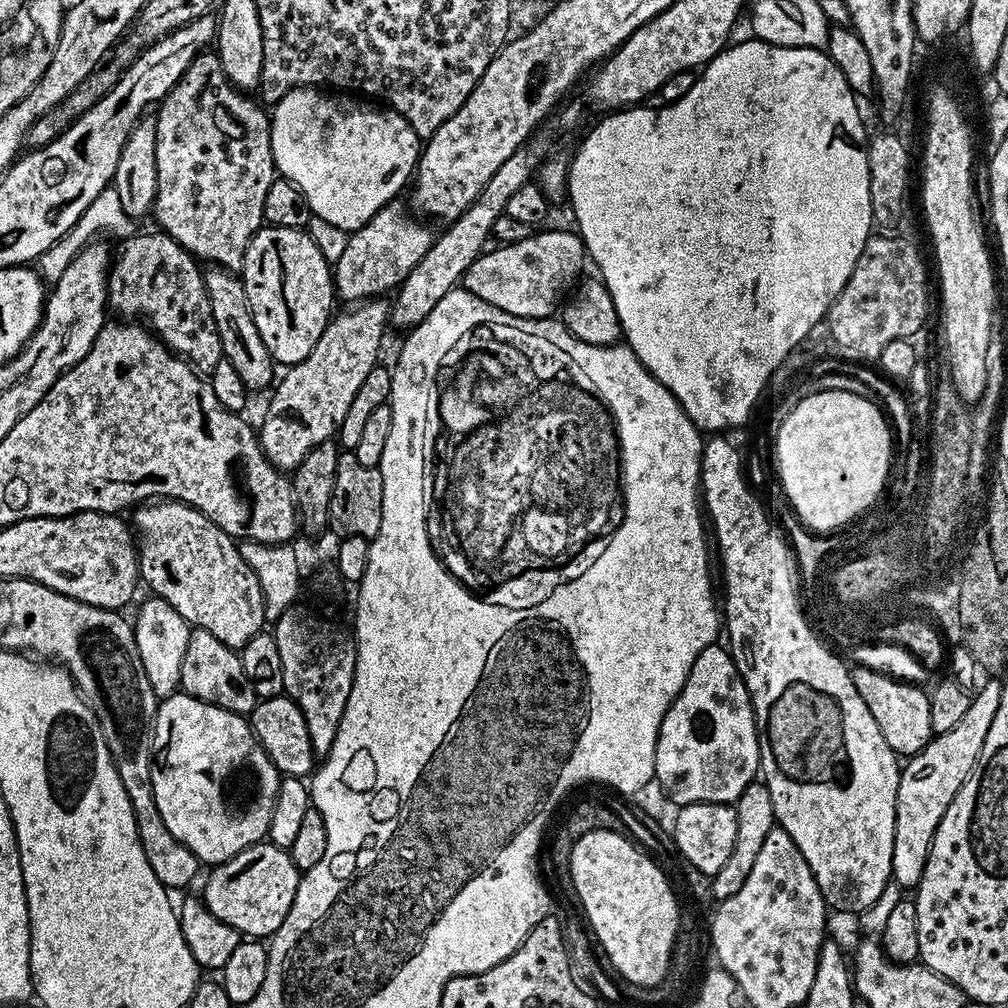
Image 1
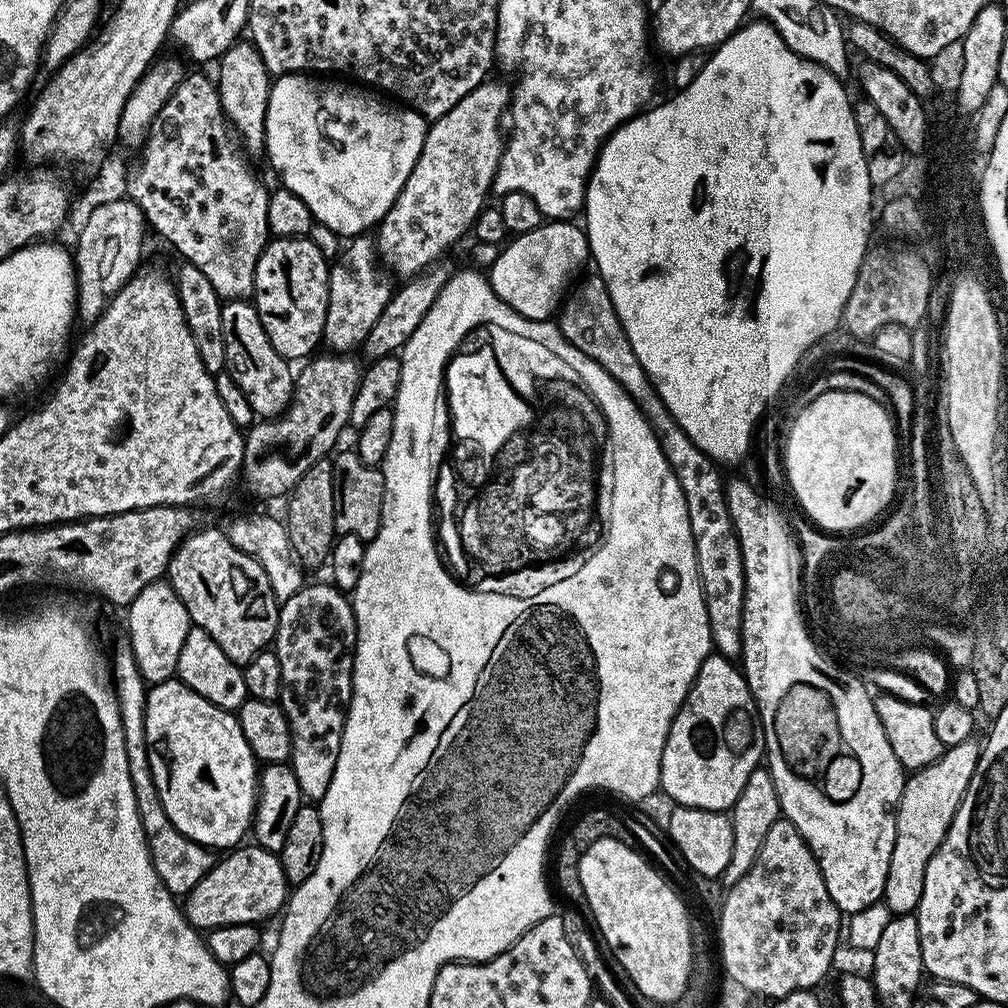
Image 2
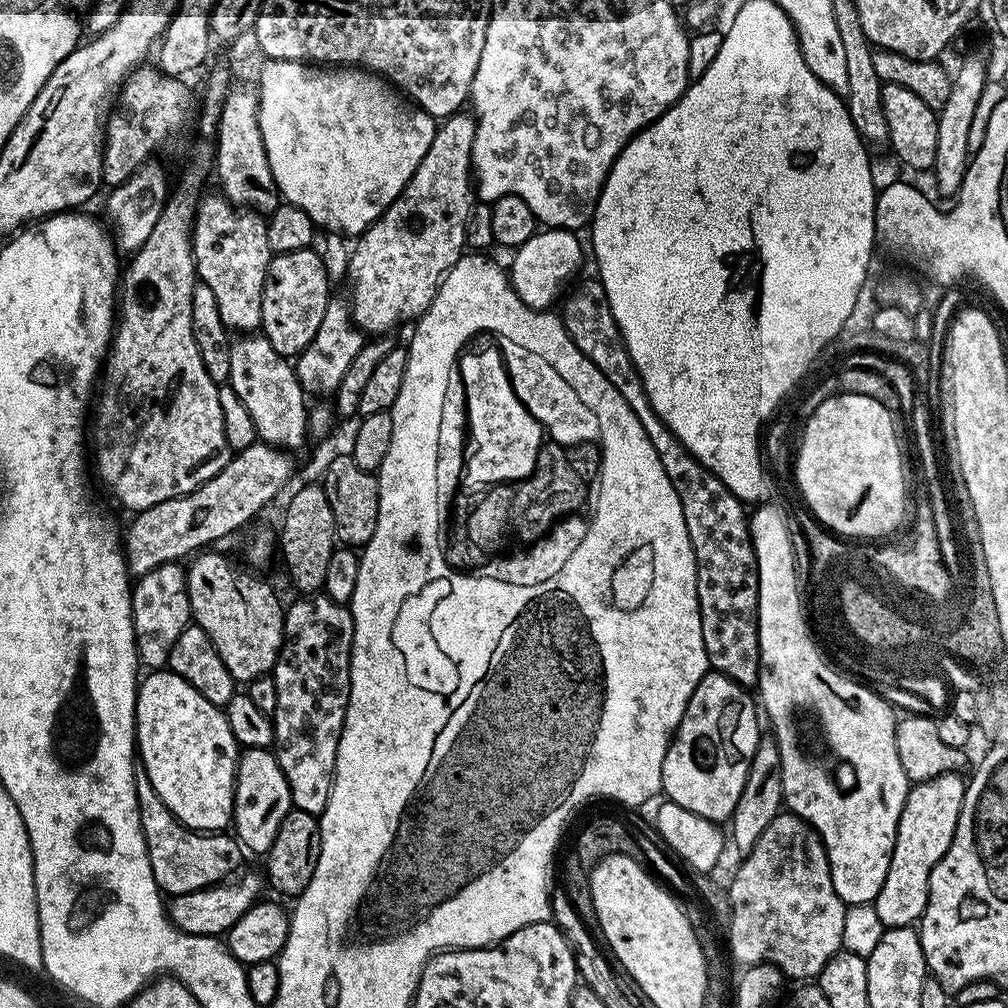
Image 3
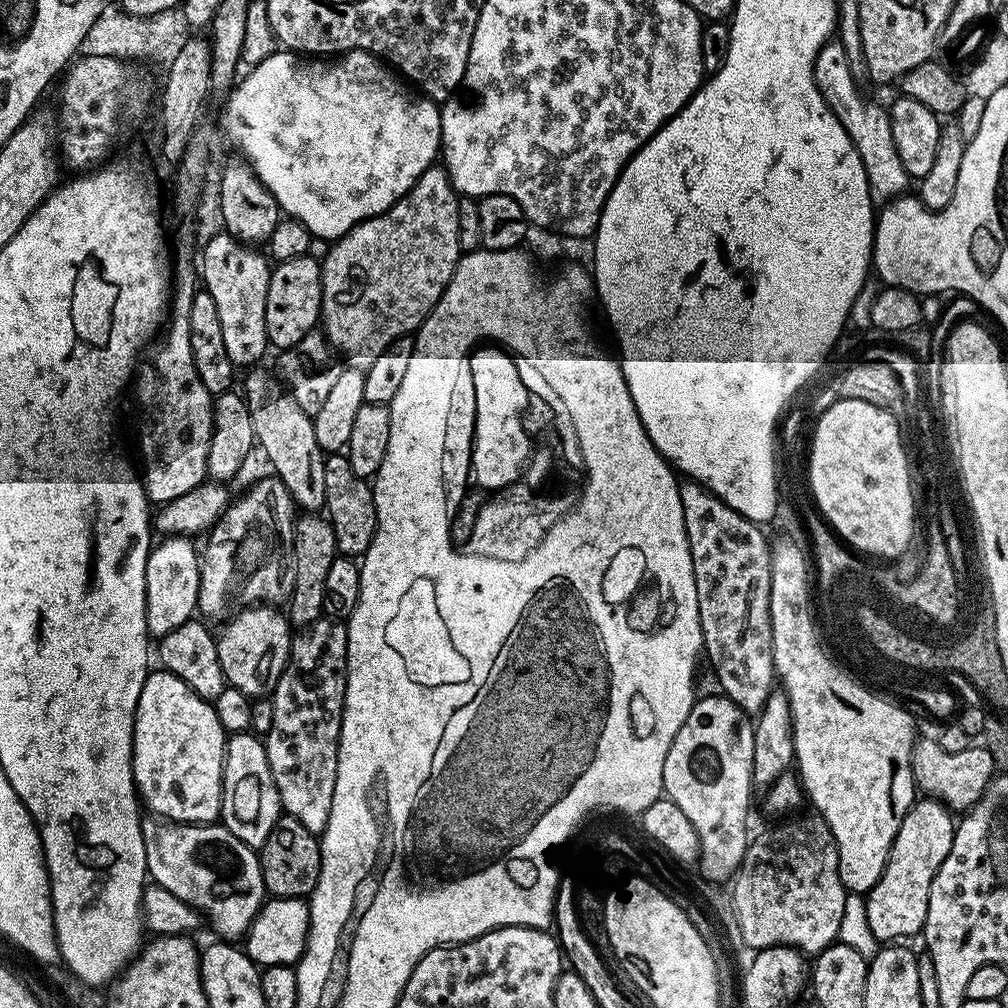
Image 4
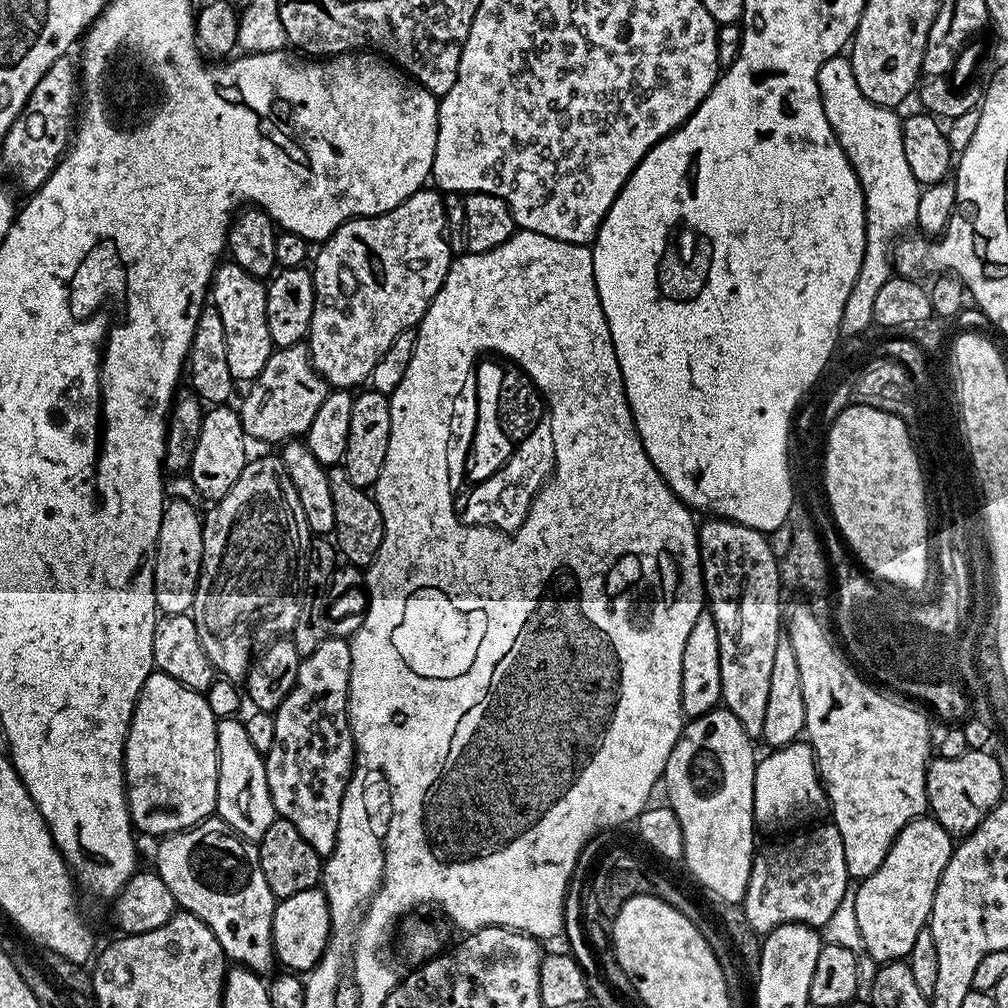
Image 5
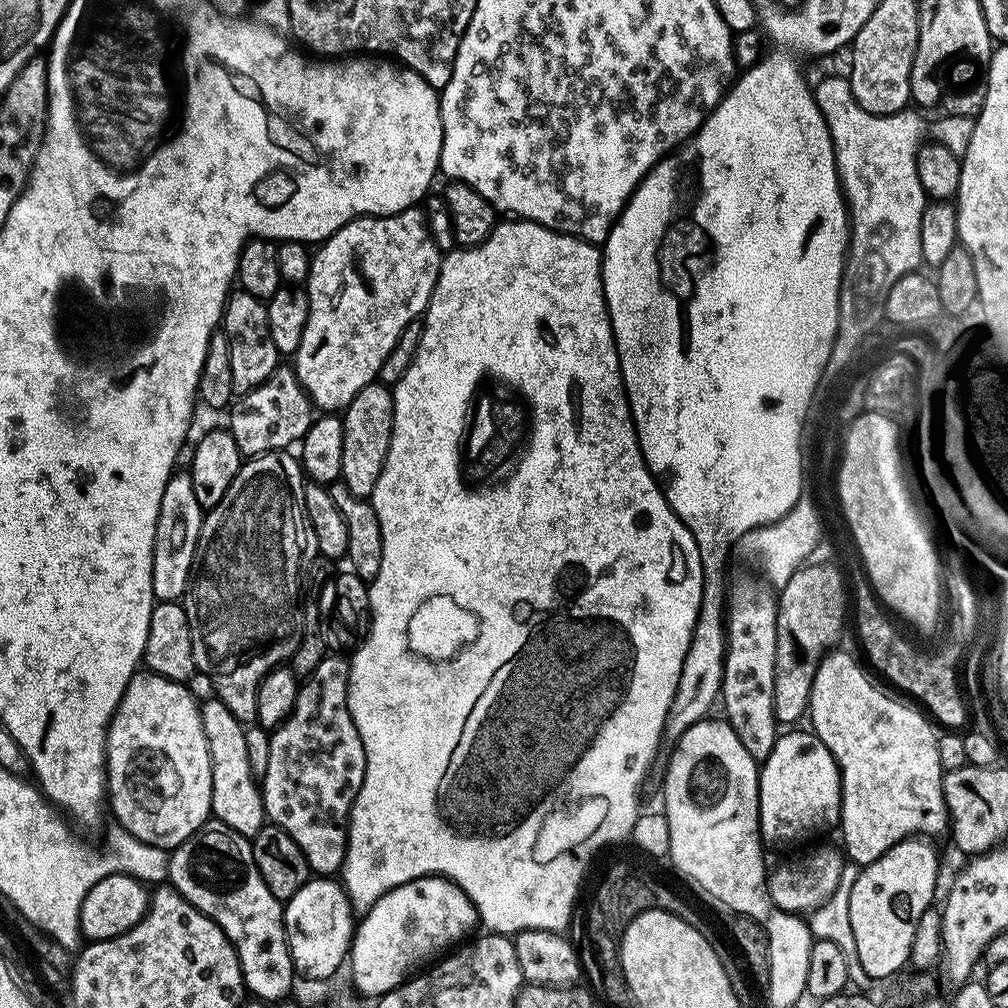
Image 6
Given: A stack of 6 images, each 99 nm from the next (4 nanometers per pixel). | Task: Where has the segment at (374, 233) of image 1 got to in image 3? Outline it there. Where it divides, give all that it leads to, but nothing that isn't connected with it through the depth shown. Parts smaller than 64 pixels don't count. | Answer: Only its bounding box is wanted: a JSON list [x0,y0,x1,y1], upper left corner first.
[294,298,366,398]

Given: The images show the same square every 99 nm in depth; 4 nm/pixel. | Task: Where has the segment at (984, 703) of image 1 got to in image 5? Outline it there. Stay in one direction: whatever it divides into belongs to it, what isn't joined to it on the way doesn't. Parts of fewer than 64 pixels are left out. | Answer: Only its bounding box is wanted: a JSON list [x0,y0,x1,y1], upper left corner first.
[854,820,954,962]

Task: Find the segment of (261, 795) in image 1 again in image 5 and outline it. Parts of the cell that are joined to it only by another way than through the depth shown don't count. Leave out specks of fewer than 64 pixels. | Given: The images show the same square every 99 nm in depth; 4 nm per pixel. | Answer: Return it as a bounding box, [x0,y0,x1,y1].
[124,670,218,838]

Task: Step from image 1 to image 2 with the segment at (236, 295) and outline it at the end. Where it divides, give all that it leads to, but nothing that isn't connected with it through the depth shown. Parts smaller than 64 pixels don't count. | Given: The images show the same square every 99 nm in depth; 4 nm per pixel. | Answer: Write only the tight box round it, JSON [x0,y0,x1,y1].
[222,300,294,418]

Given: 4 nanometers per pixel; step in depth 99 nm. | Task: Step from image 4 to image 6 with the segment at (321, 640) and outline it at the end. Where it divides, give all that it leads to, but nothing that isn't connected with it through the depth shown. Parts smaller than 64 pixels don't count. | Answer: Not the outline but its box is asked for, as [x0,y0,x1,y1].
[262,654,366,878]

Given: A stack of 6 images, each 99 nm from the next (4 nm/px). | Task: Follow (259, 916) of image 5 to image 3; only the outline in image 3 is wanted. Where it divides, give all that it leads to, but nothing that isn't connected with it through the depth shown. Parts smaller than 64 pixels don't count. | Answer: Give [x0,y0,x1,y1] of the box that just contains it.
[134,766,241,896]

